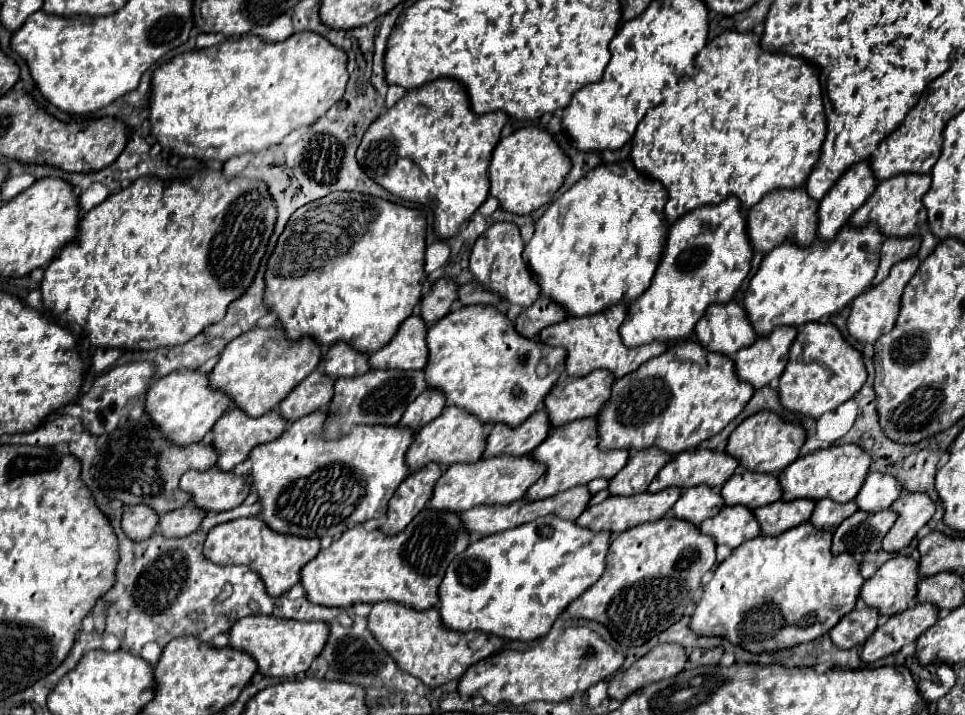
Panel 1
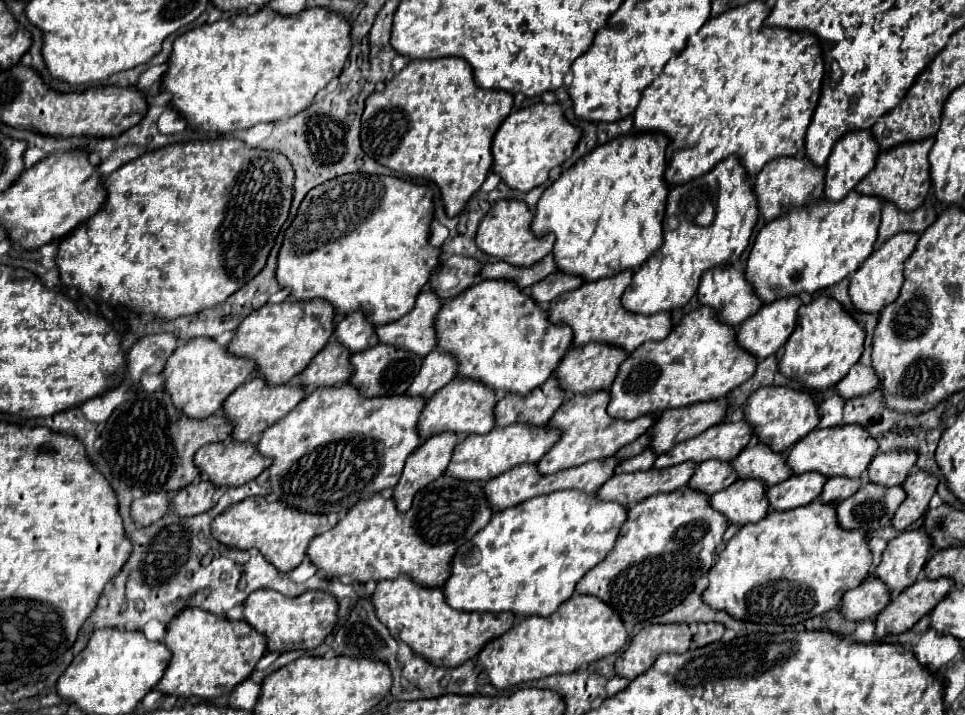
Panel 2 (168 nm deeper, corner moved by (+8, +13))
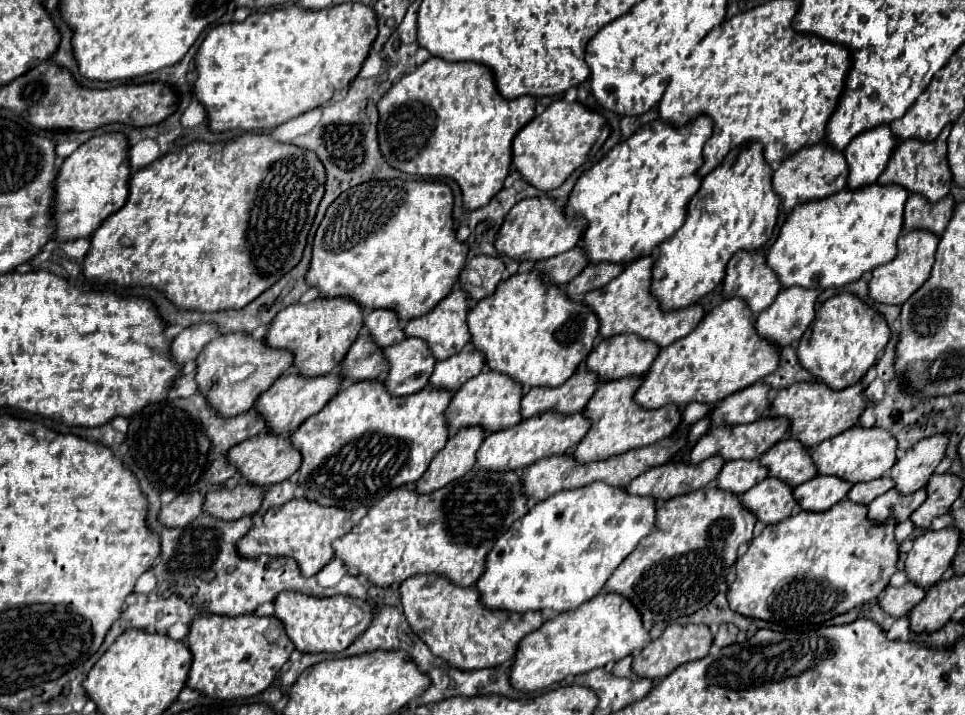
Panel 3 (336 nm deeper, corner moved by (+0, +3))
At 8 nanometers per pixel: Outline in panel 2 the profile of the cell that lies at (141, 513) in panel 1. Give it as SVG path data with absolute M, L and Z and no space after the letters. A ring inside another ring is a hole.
M151 492L145 494L137 500L133 500L131 506L131 518L137 526L149 526L153 522L157 522L159 518L165 516L165 512L169 510L171 500L167 496L167 492Z

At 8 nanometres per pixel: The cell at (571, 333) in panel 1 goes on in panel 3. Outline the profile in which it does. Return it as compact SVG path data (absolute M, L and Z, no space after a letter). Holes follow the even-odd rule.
M653 256L643 258L641 262L633 262L633 266L627 266L613 282L605 284L599 290L593 290L591 294L585 294L581 302L597 314L601 338L613 338L619 334L635 334L643 340L651 340L659 348L665 348L685 338L699 324L699 320L703 318L701 306L691 306L689 310L677 310L673 314L661 314L657 302L649 294L651 266L653 266Z

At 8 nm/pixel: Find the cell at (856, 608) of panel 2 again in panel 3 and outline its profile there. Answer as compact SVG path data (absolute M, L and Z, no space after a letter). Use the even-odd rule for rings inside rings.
M907 582L901 588L891 588L887 586L881 594L879 594L879 608L891 616L891 618L903 618L909 614L909 610L925 596L925 592L919 586L913 586L911 582Z

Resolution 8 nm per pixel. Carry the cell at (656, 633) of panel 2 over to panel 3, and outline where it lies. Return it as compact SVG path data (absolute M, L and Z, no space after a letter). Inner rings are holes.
M673 624L673 626L665 628L665 632L657 640L649 642L639 654L635 654L631 668L639 678L657 682L657 680L665 678L667 674L671 674L681 664L705 658L711 642L713 642L713 636L707 626L677 626L677 624Z

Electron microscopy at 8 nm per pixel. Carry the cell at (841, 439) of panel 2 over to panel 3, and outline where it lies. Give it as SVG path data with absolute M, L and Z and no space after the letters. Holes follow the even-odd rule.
M849 428L831 440L821 442L817 448L811 450L813 464L817 466L817 474L831 474L845 482L857 484L863 480L875 480L887 474L887 470L895 464L895 438L881 428Z

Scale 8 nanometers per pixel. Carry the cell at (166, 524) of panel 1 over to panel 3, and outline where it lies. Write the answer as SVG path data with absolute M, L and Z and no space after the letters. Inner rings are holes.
M239 482L233 490L217 488L213 492L207 492L203 512L221 520L237 520L259 510L261 500L263 500L261 488L255 488L253 484L247 482Z

